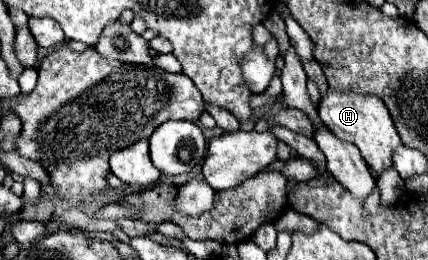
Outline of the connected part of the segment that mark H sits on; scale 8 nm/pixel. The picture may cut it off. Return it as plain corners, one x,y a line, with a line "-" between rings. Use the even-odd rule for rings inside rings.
328,90
328,94
322,98
318,106
318,114
320,114
322,124
326,124
326,128
330,128
334,136
358,146
362,158
376,172
376,176
380,176
386,168
392,166
392,154
402,144
402,140
382,100
378,100
376,96
358,96
354,92

